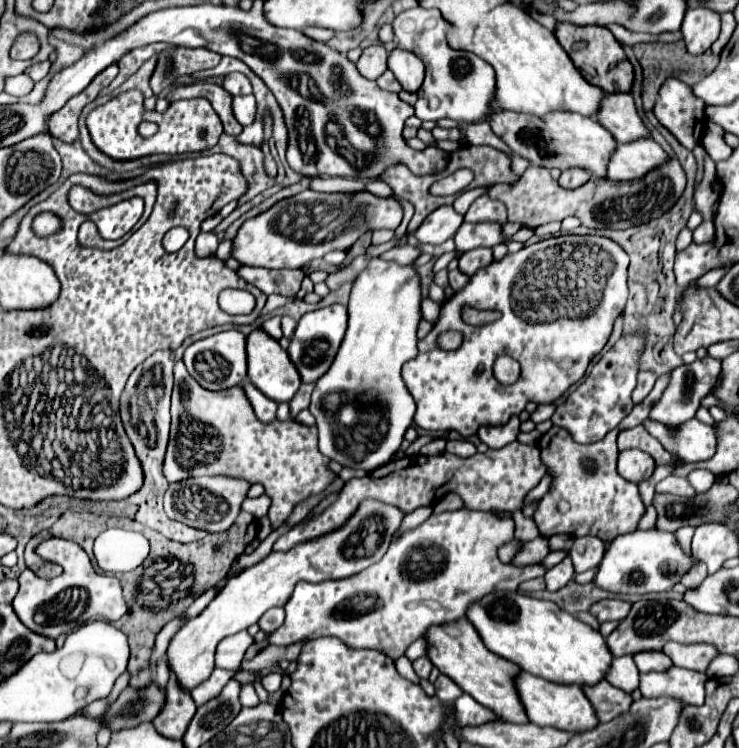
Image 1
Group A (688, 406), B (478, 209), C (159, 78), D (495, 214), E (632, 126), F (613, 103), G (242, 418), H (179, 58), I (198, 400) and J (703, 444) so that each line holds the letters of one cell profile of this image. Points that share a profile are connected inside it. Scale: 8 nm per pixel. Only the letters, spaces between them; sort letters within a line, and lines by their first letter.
A
B D
C H
E F
G I
J

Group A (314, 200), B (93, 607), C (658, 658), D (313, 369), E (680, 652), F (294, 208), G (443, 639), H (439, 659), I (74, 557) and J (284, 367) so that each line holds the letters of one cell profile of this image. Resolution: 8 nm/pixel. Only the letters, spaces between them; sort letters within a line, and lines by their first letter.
A F
B I
C
D
E
G H
J

